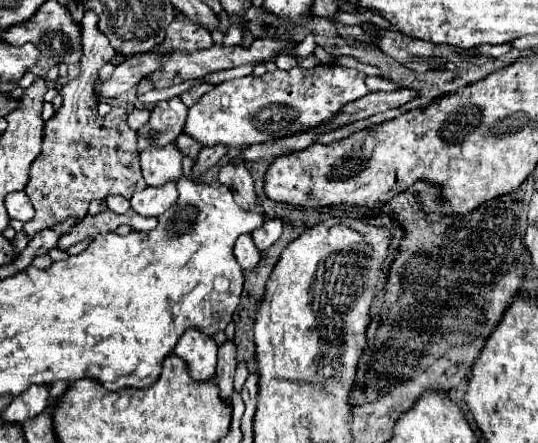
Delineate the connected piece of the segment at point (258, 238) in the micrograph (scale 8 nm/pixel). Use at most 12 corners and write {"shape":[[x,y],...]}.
{"shape":[[267,219],[251,233],[261,251],[279,239],[283,221]]}

